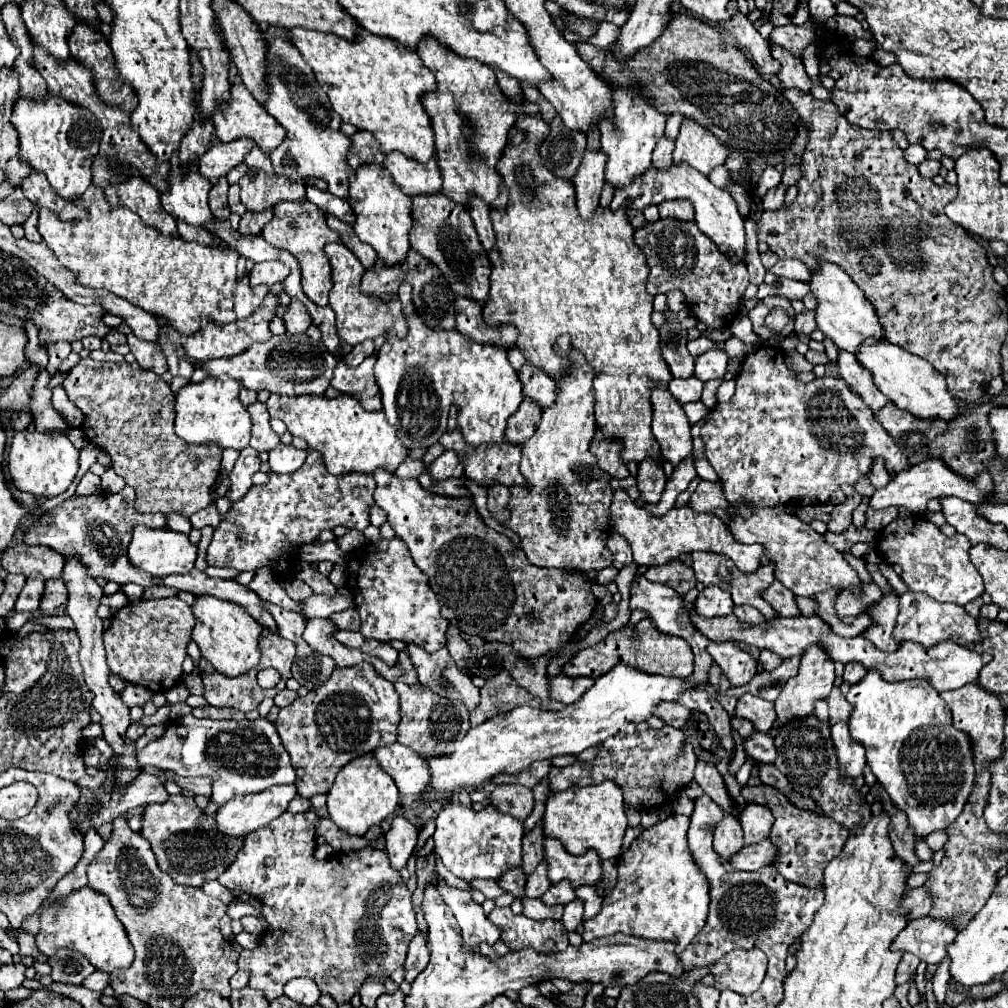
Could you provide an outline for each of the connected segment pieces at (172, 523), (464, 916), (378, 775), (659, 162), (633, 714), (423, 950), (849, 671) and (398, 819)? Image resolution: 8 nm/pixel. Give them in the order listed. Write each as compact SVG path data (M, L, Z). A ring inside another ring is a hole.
M169 514L169 528L175 530L175 532L183 532L183 534L191 532L189 520L183 518L183 516L179 516L179 514Z
M443 880L439 882L439 892L461 926L461 936L463 936L465 948L477 950L477 946L481 946L483 942L491 946L499 940L499 934L501 934L499 928L493 922L489 922L483 908L473 902L469 892L451 888Z
M371 754L345 764L345 768L341 768L341 772L335 778L335 784L327 794L329 818L339 826L341 832L349 836L365 836L365 832L371 826L381 824L389 814L393 814L397 804L399 790L393 778L385 770L381 770L381 766L377 764L377 760L371 758Z
M665 136L657 142L657 148L653 150L653 166L655 170L669 170L673 166L673 142Z
M621 662L611 672L597 678L593 688L581 700L565 706L561 712L519 706L507 714L485 720L479 726L471 726L453 754L425 758L431 770L427 794L453 794L461 788L473 790L493 780L497 774L521 774L537 760L555 758L561 754L579 754L589 746L603 744L629 722L649 718L661 700L677 700L677 696L689 686L691 684L685 680L653 676Z
M417 934L409 944L409 954L405 960L405 982L413 982L415 976L425 970L429 962L429 950L427 950L427 936Z
M847 664L847 666L845 666L843 680L845 680L845 682L849 682L849 684L853 686L853 684L861 682L861 680L865 678L865 674L867 674L867 670L865 670L861 664Z
M395 816L391 820L391 830L385 834L385 846L387 846L389 866L393 866L393 870L405 868L407 858L411 856L417 844L417 834L419 830L403 816Z

